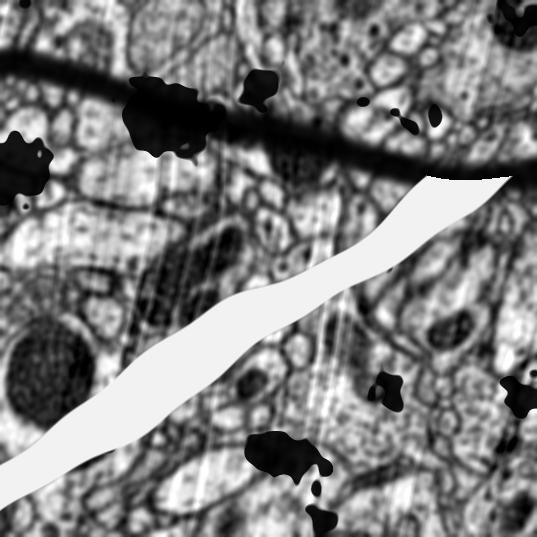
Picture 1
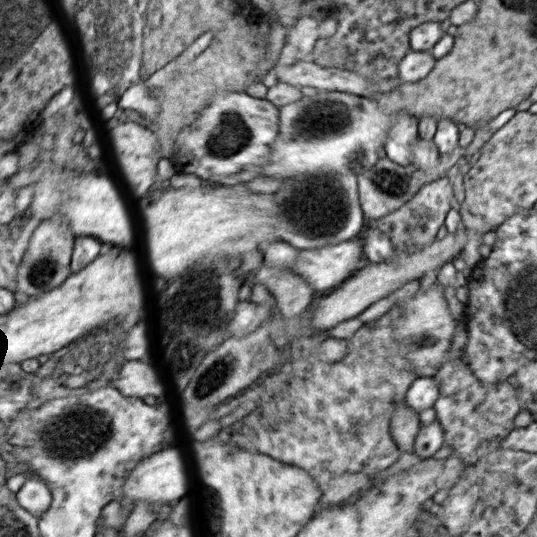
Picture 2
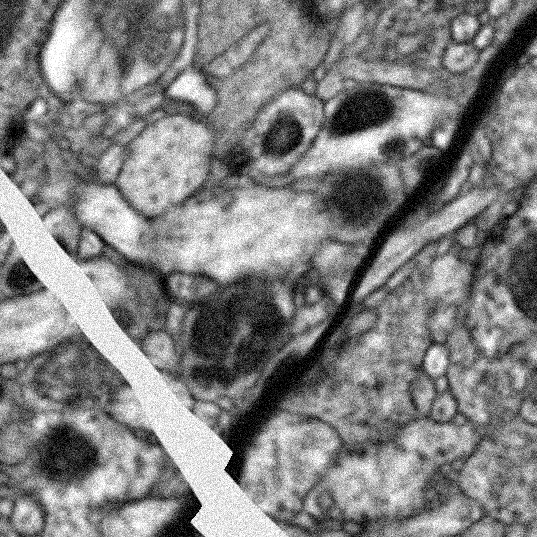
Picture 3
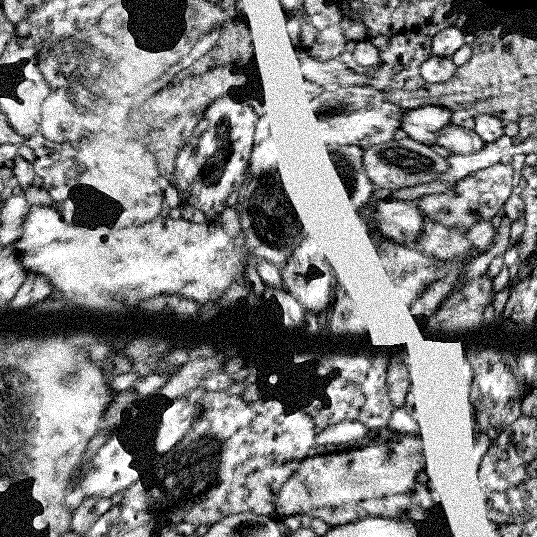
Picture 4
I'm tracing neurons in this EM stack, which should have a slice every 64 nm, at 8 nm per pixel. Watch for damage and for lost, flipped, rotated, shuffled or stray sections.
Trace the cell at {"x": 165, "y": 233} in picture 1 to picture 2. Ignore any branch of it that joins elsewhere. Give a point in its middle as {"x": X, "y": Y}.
{"x": 107, "y": 289}

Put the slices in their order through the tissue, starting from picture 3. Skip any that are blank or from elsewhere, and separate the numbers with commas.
3, 2, 4, 1

